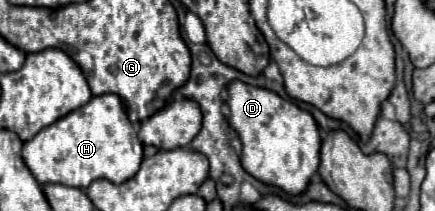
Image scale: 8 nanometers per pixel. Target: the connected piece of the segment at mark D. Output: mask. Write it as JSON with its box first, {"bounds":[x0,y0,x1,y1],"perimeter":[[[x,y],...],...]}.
{"bounds":[227,81,319,195],"perimeter":[[[233,81],[227,87],[227,121],[231,129],[239,135],[243,145],[241,165],[255,179],[275,185],[289,195],[297,195],[305,191],[311,175],[319,167],[319,127],[311,113],[297,107],[291,101],[281,99],[275,91],[253,87],[241,81]]]}

